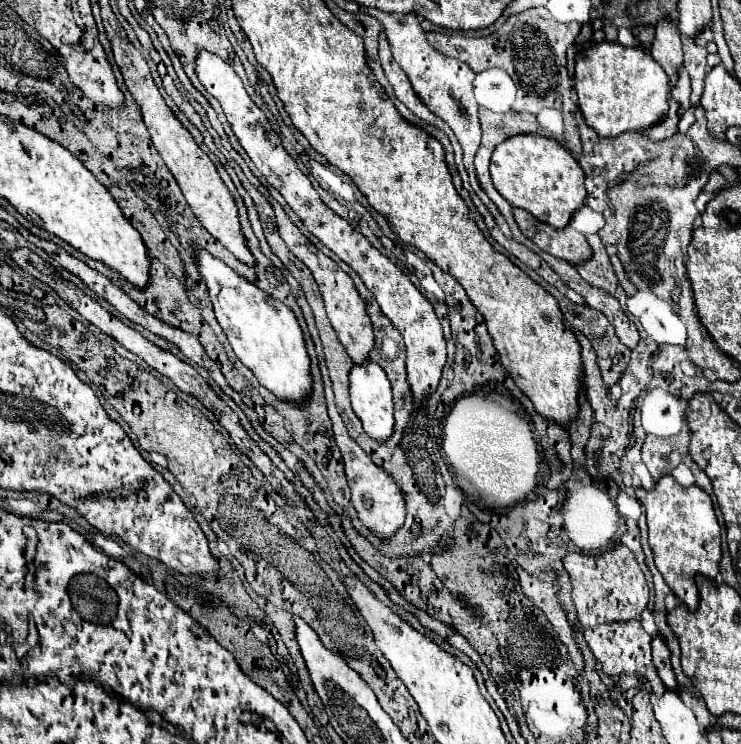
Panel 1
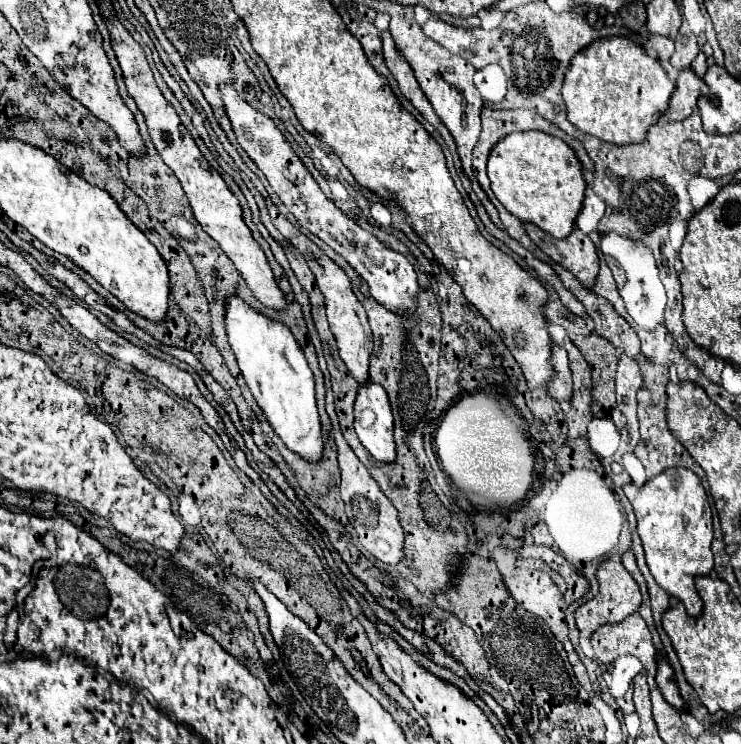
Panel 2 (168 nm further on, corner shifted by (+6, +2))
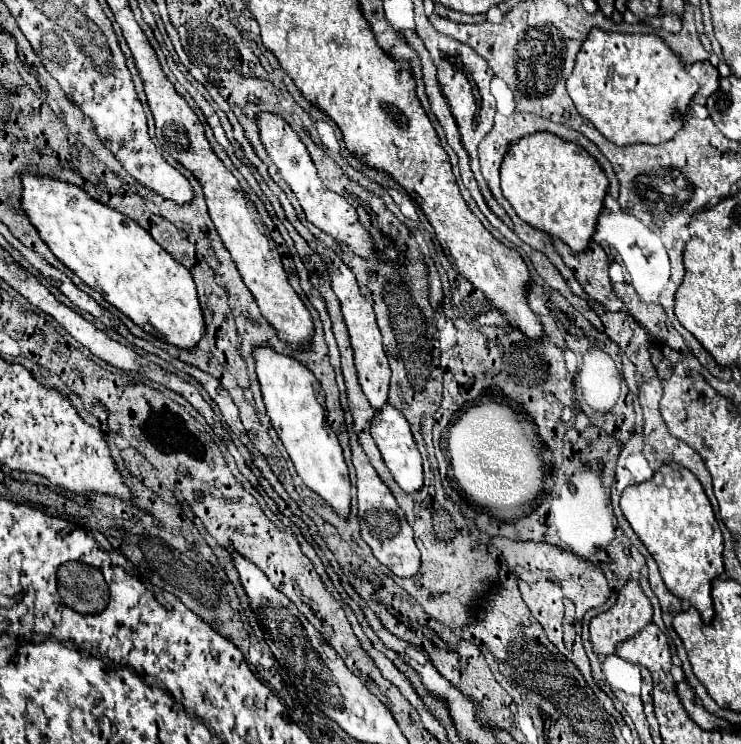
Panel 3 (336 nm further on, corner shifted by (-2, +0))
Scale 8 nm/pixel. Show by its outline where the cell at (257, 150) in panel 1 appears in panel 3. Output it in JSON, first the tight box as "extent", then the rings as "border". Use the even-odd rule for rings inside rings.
{"extent":[256,113,364,255],"border":[[[260,113],[258,119],[256,119],[256,125],[258,125],[260,141],[266,147],[266,153],[270,155],[270,159],[278,167],[278,173],[282,175],[282,179],[290,185],[296,199],[300,201],[306,219],[310,223],[314,223],[318,229],[322,229],[324,233],[328,233],[330,237],[334,237],[336,241],[340,241],[340,243],[348,245],[350,249],[354,249],[356,255],[358,255],[360,241],[364,237],[364,227],[358,221],[358,215],[350,207],[350,203],[346,199],[342,199],[338,193],[330,191],[320,181],[306,145],[300,141],[296,131],[280,115],[274,115],[274,113]]]}

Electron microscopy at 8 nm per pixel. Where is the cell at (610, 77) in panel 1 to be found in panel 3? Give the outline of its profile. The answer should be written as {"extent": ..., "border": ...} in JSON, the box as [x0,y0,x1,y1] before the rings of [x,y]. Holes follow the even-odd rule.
{"extent":[566,29,698,147],"border":[[[594,29],[576,55],[574,71],[566,79],[566,91],[576,111],[592,121],[608,141],[620,147],[638,143],[658,145],[672,139],[682,127],[698,83],[658,35],[604,33]]]}

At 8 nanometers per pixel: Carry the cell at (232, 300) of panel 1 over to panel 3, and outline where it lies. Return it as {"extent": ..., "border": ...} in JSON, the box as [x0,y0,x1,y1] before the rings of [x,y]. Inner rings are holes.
{"extent":[252,345,350,517],"border":[[[270,345],[256,347],[252,355],[266,413],[280,441],[284,443],[298,475],[302,477],[306,487],[316,491],[328,505],[334,507],[338,515],[346,517],[350,511],[348,467],[342,457],[342,447],[326,421],[324,391],[320,387],[320,381],[298,359],[282,355]]]}

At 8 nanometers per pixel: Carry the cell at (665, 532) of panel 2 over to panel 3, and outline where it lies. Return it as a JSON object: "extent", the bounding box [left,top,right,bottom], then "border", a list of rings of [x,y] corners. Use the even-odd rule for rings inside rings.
{"extent":[620,463,724,623],"border":[[[666,463],[650,481],[626,487],[620,507],[630,527],[658,563],[666,587],[676,597],[688,599],[700,611],[702,621],[710,623],[714,615],[710,581],[724,571],[724,545],[712,505],[696,475],[692,475],[688,469],[682,469],[678,463]]]}

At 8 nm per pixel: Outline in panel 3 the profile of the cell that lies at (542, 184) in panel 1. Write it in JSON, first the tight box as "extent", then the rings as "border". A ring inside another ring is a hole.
{"extent":[500,133,608,251],"border":[[[532,133],[528,137],[522,137],[520,141],[512,143],[510,149],[504,155],[502,167],[500,167],[500,179],[502,179],[502,193],[518,213],[522,221],[528,225],[548,233],[550,237],[562,239],[568,247],[574,251],[584,251],[588,247],[588,241],[594,235],[596,219],[602,209],[602,201],[608,189],[608,179],[598,165],[594,157],[590,157],[580,145],[568,143],[554,133]]]}

